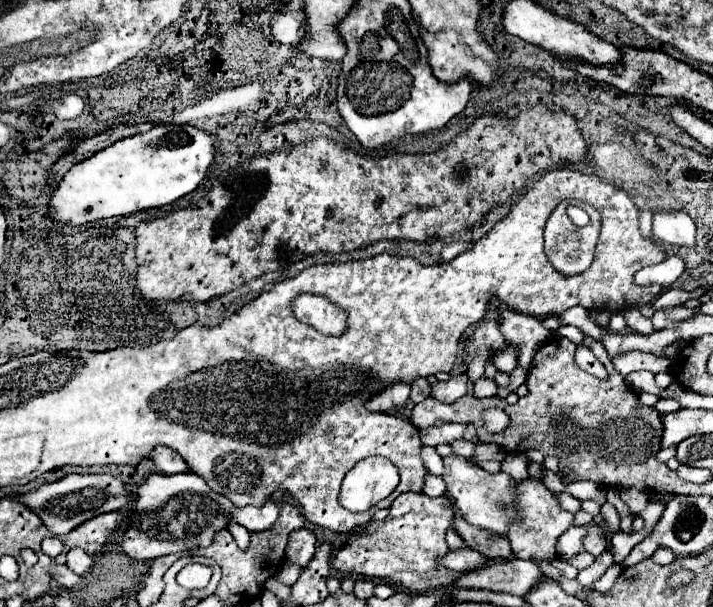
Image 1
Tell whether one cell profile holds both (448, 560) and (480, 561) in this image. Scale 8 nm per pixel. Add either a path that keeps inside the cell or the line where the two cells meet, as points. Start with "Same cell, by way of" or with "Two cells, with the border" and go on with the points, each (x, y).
Same cell, by way of (459, 558)

